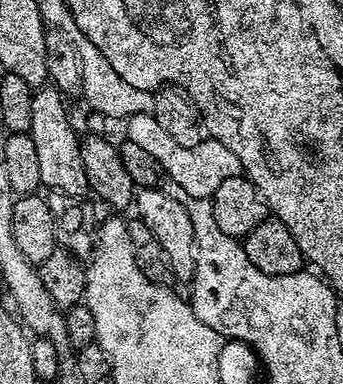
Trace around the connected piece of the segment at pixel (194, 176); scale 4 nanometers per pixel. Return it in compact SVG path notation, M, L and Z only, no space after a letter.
M153 113L132 115L125 119L124 126L125 141L145 148L162 165L165 177L169 181L180 184L184 191L197 198L213 198L216 188L220 188L224 180L232 180L243 173L240 160L236 160L236 152L232 152L232 148L224 148L224 144L211 137L195 146L176 144L176 140L172 140L172 136L168 136L168 132L160 128Z

